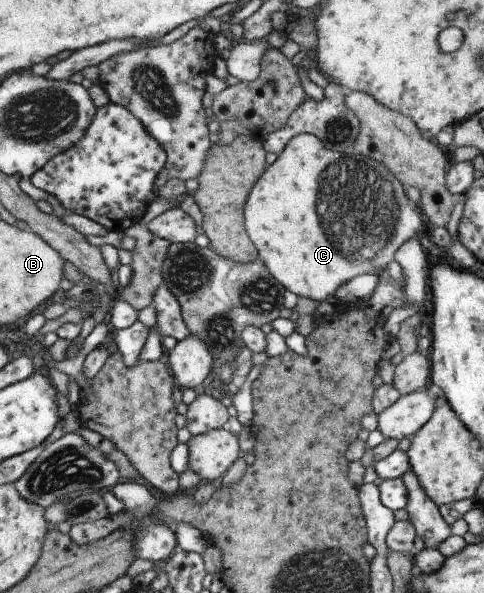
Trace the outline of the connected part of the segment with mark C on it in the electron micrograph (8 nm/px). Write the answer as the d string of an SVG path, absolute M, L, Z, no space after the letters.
M300 133L293 136L284 148L277 154L276 159L270 165L266 165L262 174L251 186L250 192L243 204L243 225L256 249L258 258L264 263L266 270L285 288L296 294L296 296L306 296L308 298L322 301L334 301L333 292L353 276L372 272L376 268L382 268L393 260L394 251L410 237L416 238L418 232L422 232L421 221L416 214L413 202L408 201L403 184L387 169L382 163L367 157L340 154L328 150L322 141L318 141L316 136L310 133Z

